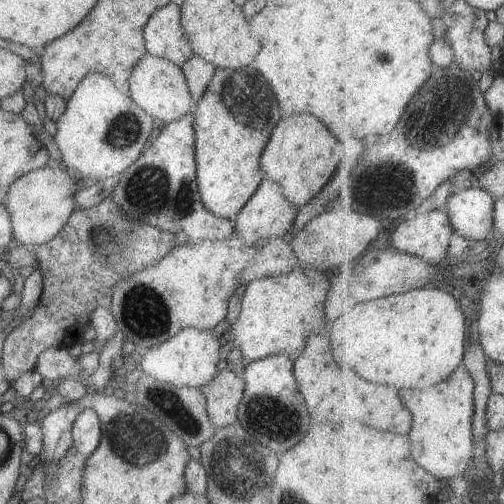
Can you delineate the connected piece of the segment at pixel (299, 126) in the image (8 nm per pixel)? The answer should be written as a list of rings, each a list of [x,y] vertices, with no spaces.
[[[311,114],[281,118],[261,153],[260,169],[264,178],[276,182],[281,187],[286,200],[295,208],[299,208],[314,197],[333,174],[339,174],[335,170],[337,162],[333,154],[335,142],[337,142],[335,136],[329,134],[323,122],[313,118]]]

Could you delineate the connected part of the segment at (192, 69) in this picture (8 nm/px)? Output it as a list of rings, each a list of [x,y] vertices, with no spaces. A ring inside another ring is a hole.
[[[194,54],[178,67],[185,77],[193,106],[196,106],[213,76],[215,70],[213,63]]]

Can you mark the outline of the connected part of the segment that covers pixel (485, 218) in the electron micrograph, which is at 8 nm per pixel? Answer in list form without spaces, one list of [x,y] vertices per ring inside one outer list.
[[[481,186],[471,187],[450,196],[446,212],[454,230],[477,245],[485,244],[494,228],[496,199]]]

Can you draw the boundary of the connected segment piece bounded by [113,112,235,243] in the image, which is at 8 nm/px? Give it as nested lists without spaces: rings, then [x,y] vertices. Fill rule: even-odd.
[[[192,112],[165,123],[137,160],[123,171],[113,190],[113,200],[130,221],[149,223],[165,232],[175,233],[181,243],[235,236],[234,221],[211,214],[201,202],[196,181]]]

